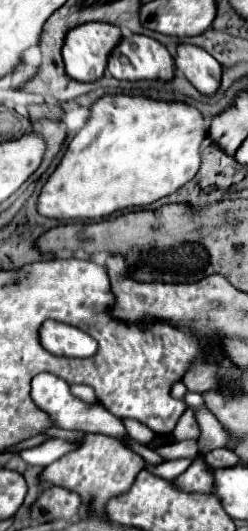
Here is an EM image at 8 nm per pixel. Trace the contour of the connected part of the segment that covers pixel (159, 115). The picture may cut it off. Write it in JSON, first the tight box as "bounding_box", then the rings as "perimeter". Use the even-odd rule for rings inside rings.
{"bounding_box":[37,95,209,219],"perimeter":[[[103,95],[91,105],[85,127],[69,141],[61,163],[47,177],[37,197],[37,213],[49,219],[103,219],[127,207],[151,205],[195,177],[199,169],[199,145],[207,137],[207,129],[209,121],[187,103],[165,103],[133,95]]]}

